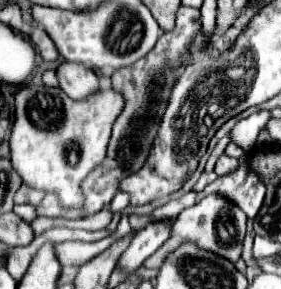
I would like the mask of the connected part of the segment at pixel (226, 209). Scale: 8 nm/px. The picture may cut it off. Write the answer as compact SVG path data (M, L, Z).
M210 194L206 198L202 198L200 202L196 202L194 206L186 208L174 222L174 236L170 236L170 240L158 250L154 252L154 256L146 258L146 262L142 264L144 268L158 268L158 264L162 264L162 260L166 258L166 254L170 254L178 244L186 242L186 240L194 240L200 248L218 252L218 256L228 258L230 262L236 262L242 254L242 240L246 234L246 214L226 196L222 194Z

